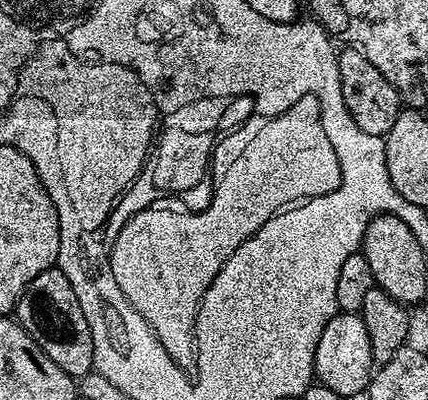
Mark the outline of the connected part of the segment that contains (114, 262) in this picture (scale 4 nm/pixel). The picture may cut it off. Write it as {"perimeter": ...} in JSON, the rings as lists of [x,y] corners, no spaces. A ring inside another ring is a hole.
{"perimeter":[[[298,95],[292,100],[286,111],[277,111],[270,117],[260,121],[258,128],[252,128],[247,135],[238,139],[237,146],[232,149],[223,138],[218,138],[217,145],[213,149],[213,157],[211,160],[211,183],[213,179],[213,196],[209,199],[209,204],[202,211],[183,211],[177,209],[173,214],[168,215],[166,212],[155,212],[148,207],[135,213],[137,219],[130,217],[126,224],[120,229],[116,247],[111,249],[111,273],[115,277],[115,285],[119,285],[119,289],[123,289],[123,297],[127,297],[127,301],[139,313],[139,317],[143,317],[143,321],[147,321],[147,325],[153,330],[159,344],[163,345],[163,349],[167,353],[169,363],[174,368],[178,367],[181,371],[197,371],[197,338],[193,332],[193,326],[197,322],[197,310],[201,304],[203,293],[207,293],[213,287],[215,277],[219,273],[219,269],[223,269],[223,265],[227,261],[227,257],[231,257],[231,253],[235,253],[235,249],[239,249],[239,245],[243,245],[243,241],[247,241],[253,236],[257,230],[263,225],[267,225],[267,221],[271,221],[271,217],[275,217],[280,211],[284,211],[286,207],[291,207],[299,203],[304,203],[306,199],[314,199],[315,197],[323,197],[327,193],[331,193],[336,187],[341,185],[341,170],[339,169],[339,157],[335,157],[335,145],[331,145],[331,140],[327,138],[327,133],[323,130],[323,121],[321,120],[321,110],[319,109],[319,101],[314,95]]]}

